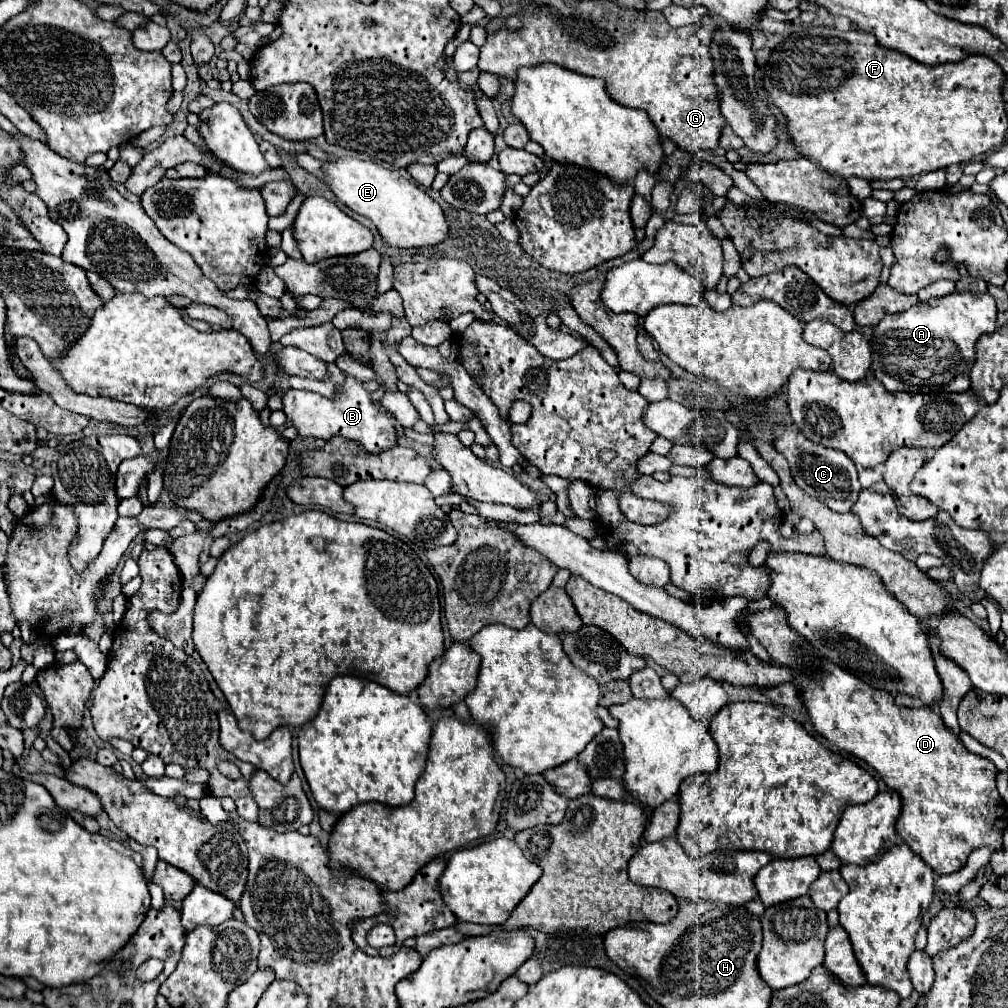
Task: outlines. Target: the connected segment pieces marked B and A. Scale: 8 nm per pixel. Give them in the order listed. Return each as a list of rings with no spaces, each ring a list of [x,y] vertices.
[[[345,373],[345,383],[337,387],[335,397],[323,397],[313,391],[297,391],[287,389],[283,393],[283,411],[293,421],[293,427],[299,435],[329,439],[335,435],[347,437],[363,445],[369,453],[381,453],[397,445],[397,429],[395,429],[395,415],[385,411],[379,401],[373,401],[373,391],[365,389],[365,381]]]
[[[951,293],[947,297],[917,303],[915,307],[887,315],[873,327],[871,353],[873,375],[889,391],[909,393],[963,393],[971,389],[971,365],[975,343],[983,333],[997,329],[997,309],[989,293]]]

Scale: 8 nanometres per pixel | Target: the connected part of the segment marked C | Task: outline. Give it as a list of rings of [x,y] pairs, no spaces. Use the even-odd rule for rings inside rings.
[[[777,425],[775,427],[775,449],[789,461],[791,473],[797,481],[797,485],[809,493],[811,497],[817,497],[833,511],[849,511],[853,503],[857,501],[857,495],[861,491],[855,463],[845,457],[845,453],[829,449],[825,445],[813,443],[807,437],[803,437],[801,431],[789,425]]]

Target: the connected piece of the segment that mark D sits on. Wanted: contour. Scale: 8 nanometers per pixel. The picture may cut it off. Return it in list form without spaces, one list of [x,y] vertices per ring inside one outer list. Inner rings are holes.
[[[831,661],[823,663],[821,681],[805,675],[795,675],[793,683],[803,693],[803,703],[807,705],[809,717],[817,733],[839,749],[863,759],[881,775],[889,789],[901,795],[903,809],[895,823],[897,833],[933,869],[935,875],[949,875],[963,869],[967,857],[979,847],[991,847],[993,853],[1003,849],[1007,809],[995,785],[995,777],[999,771],[991,761],[967,751],[961,739],[945,727],[943,719],[935,709],[897,707],[891,695],[867,687],[867,683],[859,681],[855,675]]]

